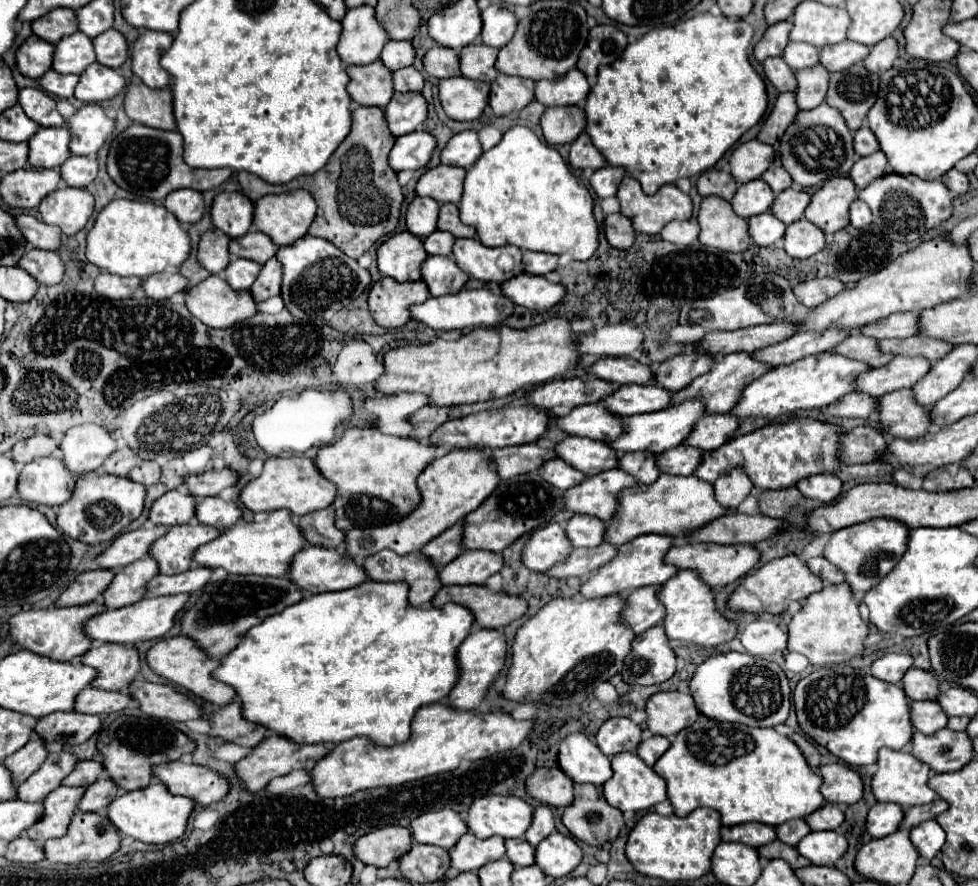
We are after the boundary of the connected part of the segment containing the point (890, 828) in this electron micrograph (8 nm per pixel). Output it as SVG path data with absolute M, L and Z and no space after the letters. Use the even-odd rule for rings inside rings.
M876 803L868 811L866 833L872 839L886 837L886 835L890 835L898 829L898 823L902 821L902 815L904 815L904 811L896 803Z

